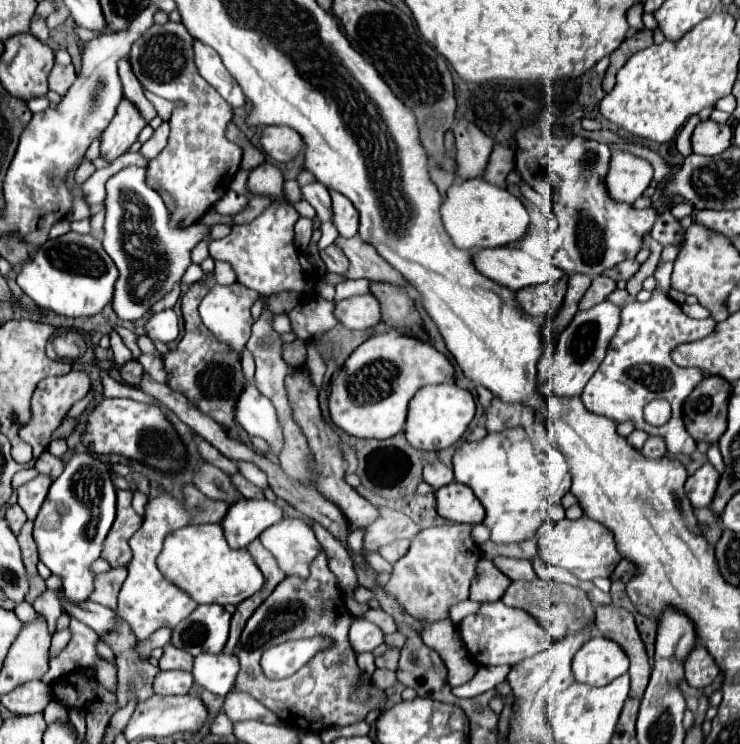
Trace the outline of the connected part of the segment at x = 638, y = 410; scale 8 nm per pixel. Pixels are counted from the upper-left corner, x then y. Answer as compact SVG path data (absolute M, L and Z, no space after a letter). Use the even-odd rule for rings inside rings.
M661 263L655 271L657 287L653 289L653 295L647 303L631 301L621 311L621 327L617 335L609 343L609 351L595 371L595 375L589 379L587 387L581 393L581 401L589 411L595 411L599 415L611 417L615 421L635 421L637 429L647 431L649 435L663 435L669 453L673 455L691 455L697 449L697 441L691 439L691 435L685 429L683 423L683 401L687 395L697 387L697 383L705 377L705 371L699 369L683 369L677 367L669 353L675 345L703 339L707 333L715 329L715 321L711 317L707 319L691 319L681 311L681 305L667 297L669 291L669 279L671 279L671 267L673 263ZM653 399L665 399L671 405L671 419L661 425L649 425L643 419L643 407Z

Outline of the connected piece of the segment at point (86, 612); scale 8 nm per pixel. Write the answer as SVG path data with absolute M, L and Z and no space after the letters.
M59 591L59 599L61 599L61 607L67 615L75 617L77 621L89 625L91 629L95 629L99 635L109 633L115 627L115 611L93 603L93 601L71 601L65 597L63 591Z

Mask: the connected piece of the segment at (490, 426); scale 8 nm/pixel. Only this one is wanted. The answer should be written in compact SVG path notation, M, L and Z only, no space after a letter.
M497 397L491 403L491 409L487 413L487 433L499 433L507 431L507 427L531 427L535 421L535 415L531 409L521 407L521 405L509 405L499 401Z

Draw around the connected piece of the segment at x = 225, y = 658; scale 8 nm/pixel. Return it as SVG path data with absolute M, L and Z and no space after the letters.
M197 655L193 661L193 677L207 691L225 697L239 675L239 659L235 655Z

